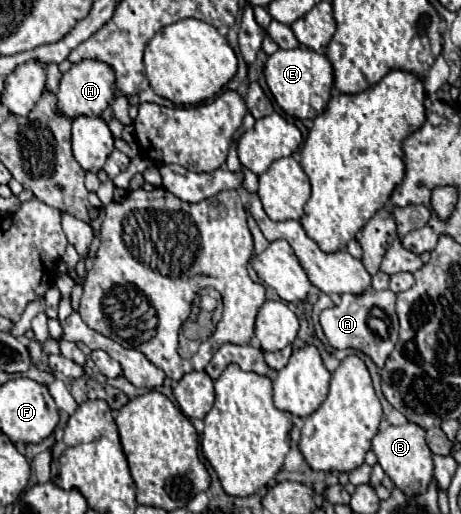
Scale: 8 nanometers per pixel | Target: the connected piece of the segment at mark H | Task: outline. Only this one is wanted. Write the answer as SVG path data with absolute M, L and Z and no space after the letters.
M79 61L67 73L63 73L63 79L57 89L57 113L69 119L81 115L99 117L113 99L113 85L113 69L109 69L109 65L99 61Z

